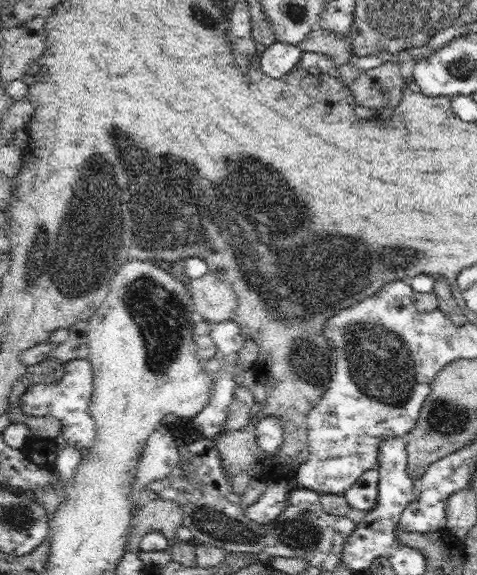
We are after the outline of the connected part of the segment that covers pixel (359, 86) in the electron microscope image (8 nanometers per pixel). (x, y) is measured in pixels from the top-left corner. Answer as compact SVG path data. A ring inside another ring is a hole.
M385 61L376 68L360 71L349 89L356 105L368 108L395 108L401 101L407 83L399 73L402 64Z

